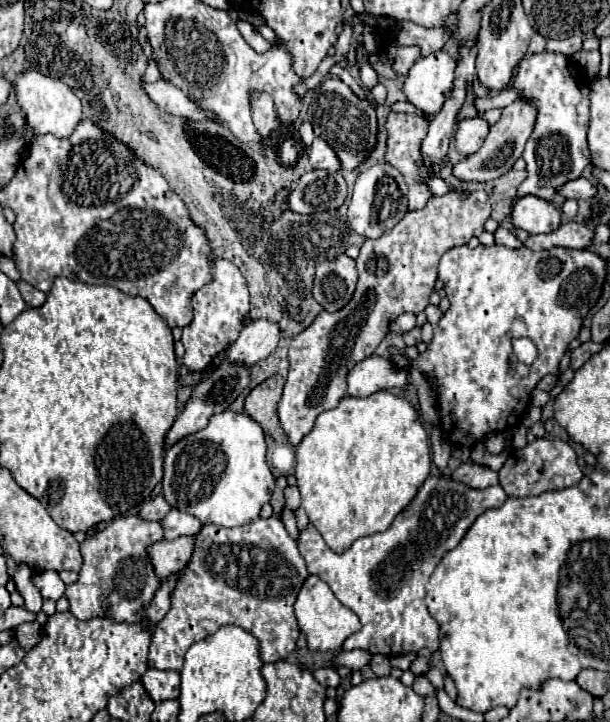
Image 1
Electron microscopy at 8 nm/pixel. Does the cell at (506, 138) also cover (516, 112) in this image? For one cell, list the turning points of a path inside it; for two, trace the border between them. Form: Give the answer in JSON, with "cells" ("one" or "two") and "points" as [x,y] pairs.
{"cells":"one","points":[[515,125]]}

